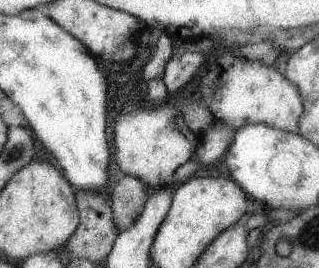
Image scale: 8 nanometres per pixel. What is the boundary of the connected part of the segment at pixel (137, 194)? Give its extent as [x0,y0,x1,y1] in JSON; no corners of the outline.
[108,175,150,233]

